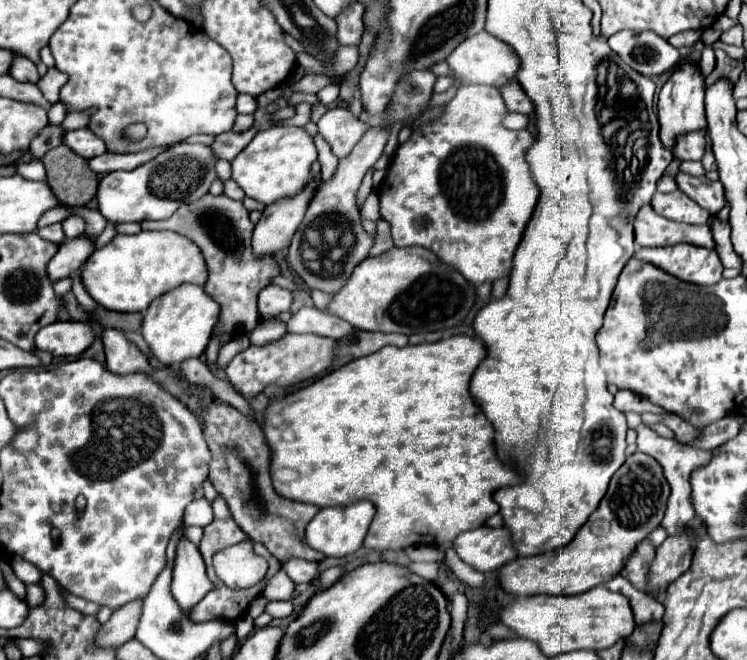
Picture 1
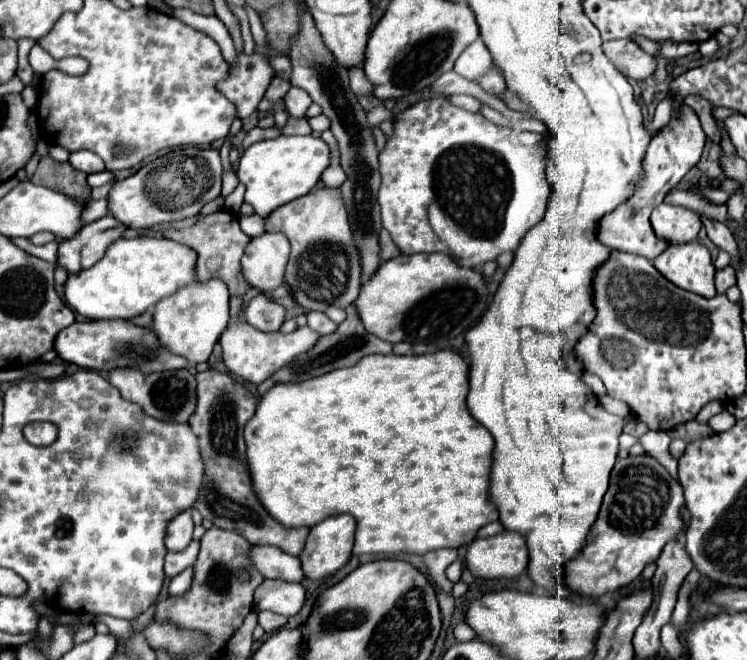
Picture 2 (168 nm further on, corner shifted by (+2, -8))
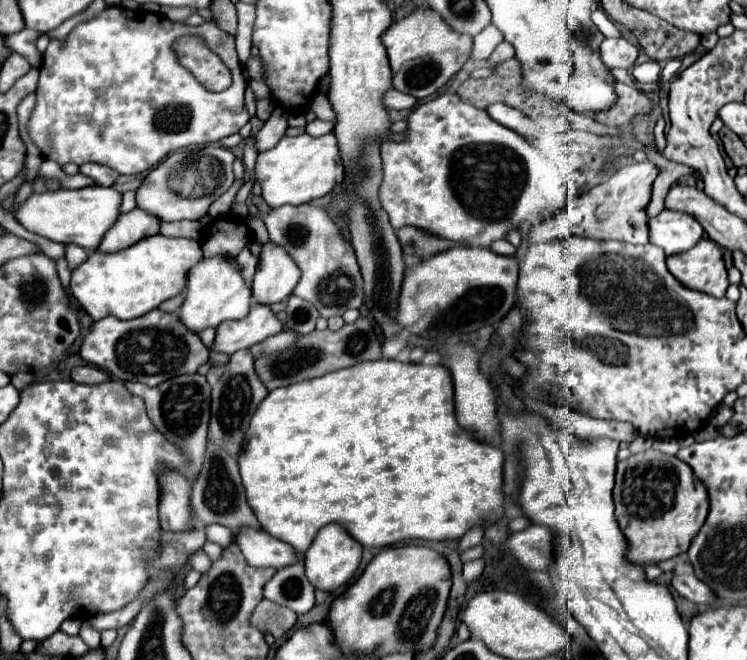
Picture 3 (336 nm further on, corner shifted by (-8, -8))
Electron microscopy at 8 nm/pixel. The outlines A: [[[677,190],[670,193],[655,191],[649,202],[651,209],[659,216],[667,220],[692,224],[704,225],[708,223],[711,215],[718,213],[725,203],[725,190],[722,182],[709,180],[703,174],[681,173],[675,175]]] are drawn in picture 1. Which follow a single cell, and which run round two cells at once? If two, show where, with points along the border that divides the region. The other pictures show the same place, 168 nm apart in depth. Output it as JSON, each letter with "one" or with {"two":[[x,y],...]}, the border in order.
{"A":{"two":[[677,189],[679,188],[711,214]]}}

